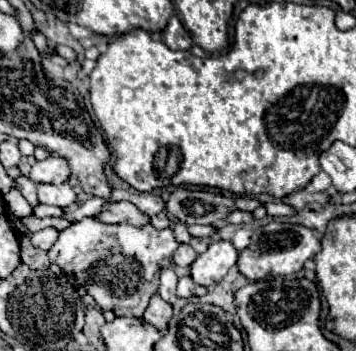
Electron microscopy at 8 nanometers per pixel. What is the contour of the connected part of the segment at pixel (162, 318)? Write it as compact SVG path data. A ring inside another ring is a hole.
M153 295L149 307L147 307L145 315L143 315L143 319L147 323L151 323L153 327L157 327L161 333L165 333L167 331L167 323L169 323L171 317L173 317L171 305L167 301L163 301L159 295Z

